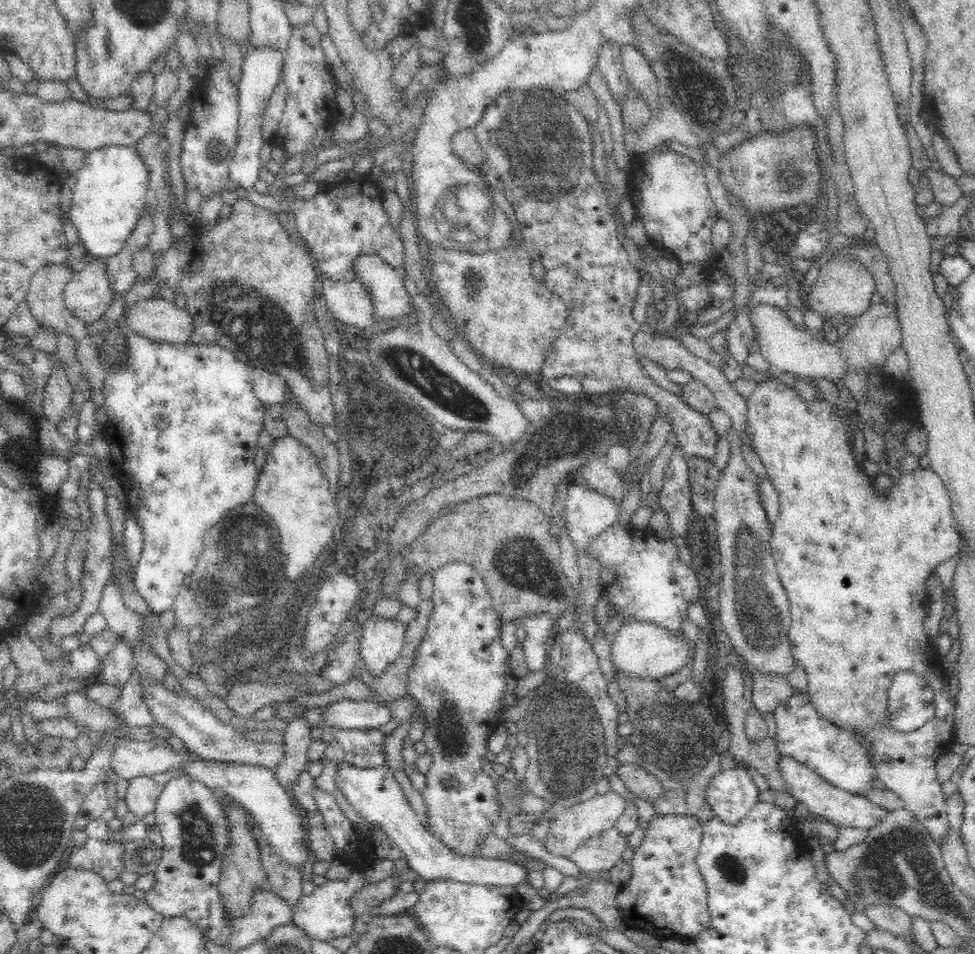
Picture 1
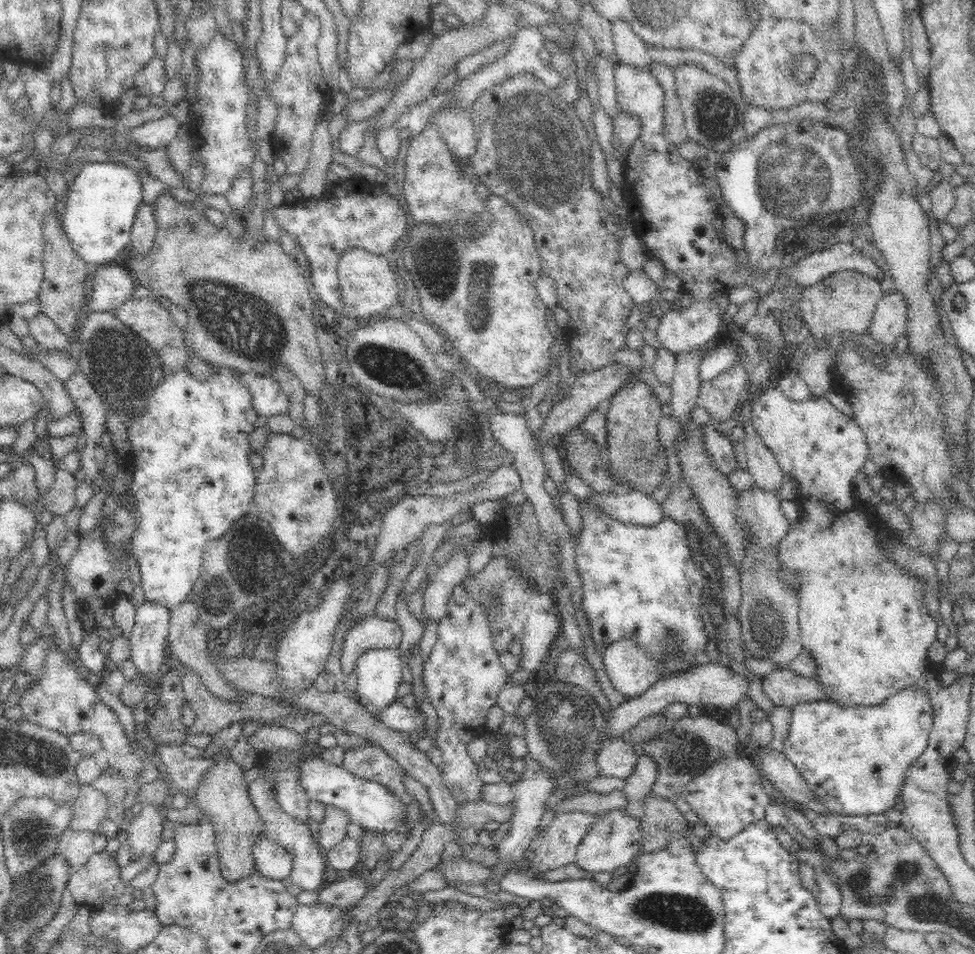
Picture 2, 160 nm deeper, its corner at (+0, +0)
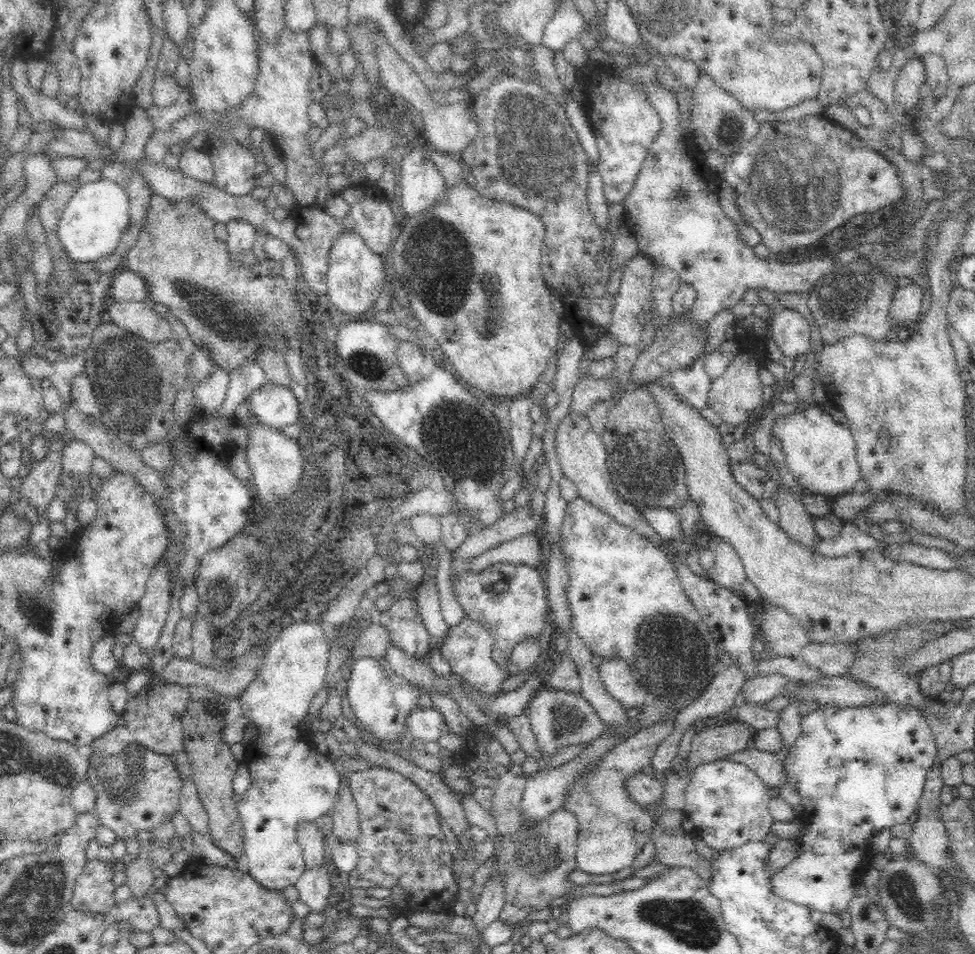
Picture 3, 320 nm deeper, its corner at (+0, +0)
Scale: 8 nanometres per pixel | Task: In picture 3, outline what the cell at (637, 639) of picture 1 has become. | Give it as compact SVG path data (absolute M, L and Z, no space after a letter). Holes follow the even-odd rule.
M618 658L604 660L597 670L608 695L626 710L641 707L649 701L646 687L634 679L626 661Z

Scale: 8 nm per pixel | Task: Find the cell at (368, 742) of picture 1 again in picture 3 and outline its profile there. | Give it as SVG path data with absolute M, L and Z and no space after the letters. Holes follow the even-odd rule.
M376 767L364 772L354 771L349 782L361 823L360 838L355 843L358 861L355 870L350 873L350 888L384 888L391 891L394 887L400 887L405 896L406 909L392 904L394 918L400 915L409 918L413 912L452 914L453 907L459 900L459 887L453 878L452 848L443 834L442 816L436 811L434 802L407 777L386 767Z

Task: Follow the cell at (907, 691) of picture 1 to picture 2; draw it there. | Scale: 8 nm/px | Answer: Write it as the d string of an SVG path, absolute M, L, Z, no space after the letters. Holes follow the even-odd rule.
M920 688L902 689L895 695L892 695L888 700L883 701L879 705L872 706L840 706L834 704L832 701L812 701L811 703L804 703L796 705L792 708L792 724L786 742L783 746L784 756L800 774L800 778L806 781L808 787L814 792L815 797L819 800L827 810L826 814L831 816L842 817L860 817L872 815L885 815L892 810L902 809L902 791L904 791L904 781L908 769L925 753L929 743L929 736L933 727L933 710L930 701L928 700L928 693Z

